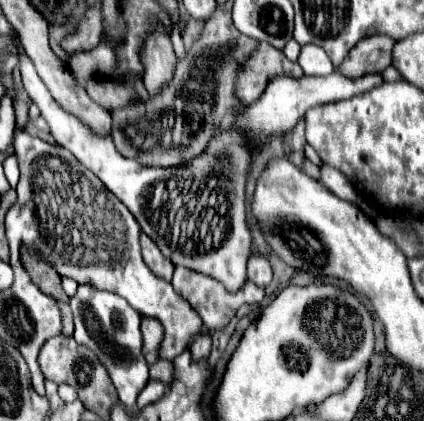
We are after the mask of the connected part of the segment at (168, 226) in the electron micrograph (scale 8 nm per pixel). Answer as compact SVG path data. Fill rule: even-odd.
M18 54L18 58L20 58L20 64L22 64L24 88L30 94L30 98L38 104L38 108L40 108L44 120L48 122L50 132L52 132L54 140L58 142L58 146L70 150L88 170L92 170L104 182L104 186L114 196L118 196L122 200L122 204L132 212L132 216L140 224L142 232L152 238L152 242L160 248L160 252L168 260L172 260L172 264L190 268L190 270L206 274L206 276L212 276L218 282L222 282L226 286L226 290L230 290L230 292L238 292L244 286L244 282L246 282L246 260L248 260L250 248L252 248L252 234L250 234L250 228L248 228L248 222L246 222L246 210L244 210L246 208L246 180L248 180L248 172L250 172L250 164L252 164L250 146L252 144L262 144L270 136L290 134L294 130L294 126L298 124L298 120L304 118L306 112L314 106L328 104L328 102L334 102L334 100L346 100L346 98L352 98L356 94L364 94L364 92L382 84L380 74L362 76L358 80L344 78L340 72L332 72L330 76L302 76L298 80L288 78L288 76L274 76L268 82L262 96L242 110L242 116L236 118L236 124L232 124L232 128L226 128L224 132L214 132L210 136L208 152L204 156L198 156L196 160L192 160L192 164L182 164L182 166L172 166L172 168L148 168L148 166L142 166L136 160L124 158L114 148L112 138L96 136L94 132L90 132L90 128L86 124L76 120L72 114L64 112L52 100L48 88L44 88L44 82L36 74L32 60L26 54Z

